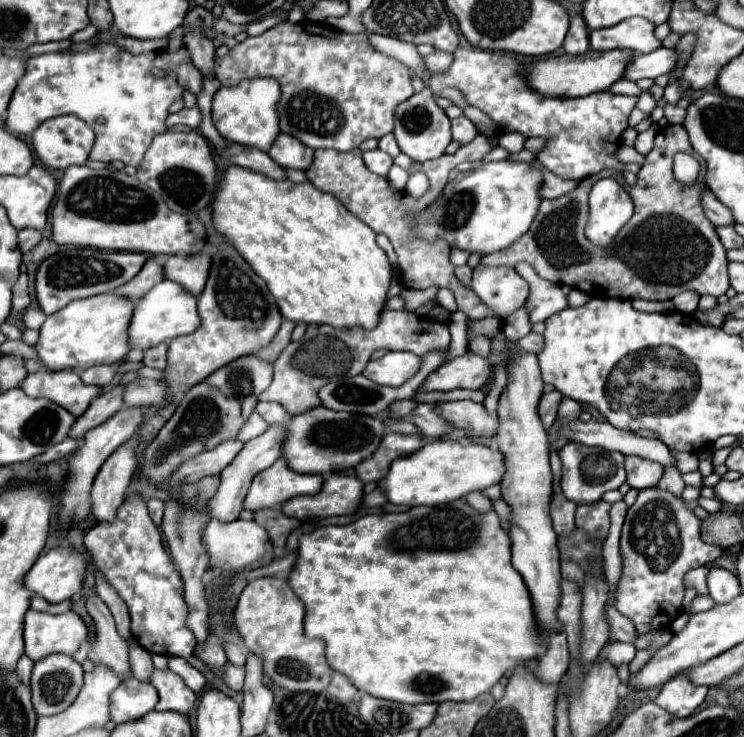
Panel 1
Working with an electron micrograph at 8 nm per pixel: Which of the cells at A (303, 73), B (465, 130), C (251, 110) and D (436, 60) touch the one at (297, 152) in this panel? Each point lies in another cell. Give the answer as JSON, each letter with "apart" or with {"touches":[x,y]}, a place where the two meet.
{"A":{"touches":[298,140]},"B":"apart","C":{"touches":[273,142]},"D":"apart"}

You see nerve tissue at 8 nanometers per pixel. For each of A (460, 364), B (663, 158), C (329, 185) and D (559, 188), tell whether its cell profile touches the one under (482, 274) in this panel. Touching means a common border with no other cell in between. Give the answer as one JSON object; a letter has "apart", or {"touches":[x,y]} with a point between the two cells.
{"A":"apart","B":{"touches":[497,265]},"C":{"touches":[485,303]},"D":"apart"}

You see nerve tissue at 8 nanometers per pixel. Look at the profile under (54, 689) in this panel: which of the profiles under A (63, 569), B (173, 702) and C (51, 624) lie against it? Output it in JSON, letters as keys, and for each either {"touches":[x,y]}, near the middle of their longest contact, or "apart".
{"A":"apart","B":"apart","C":{"touches":[54,652]}}

